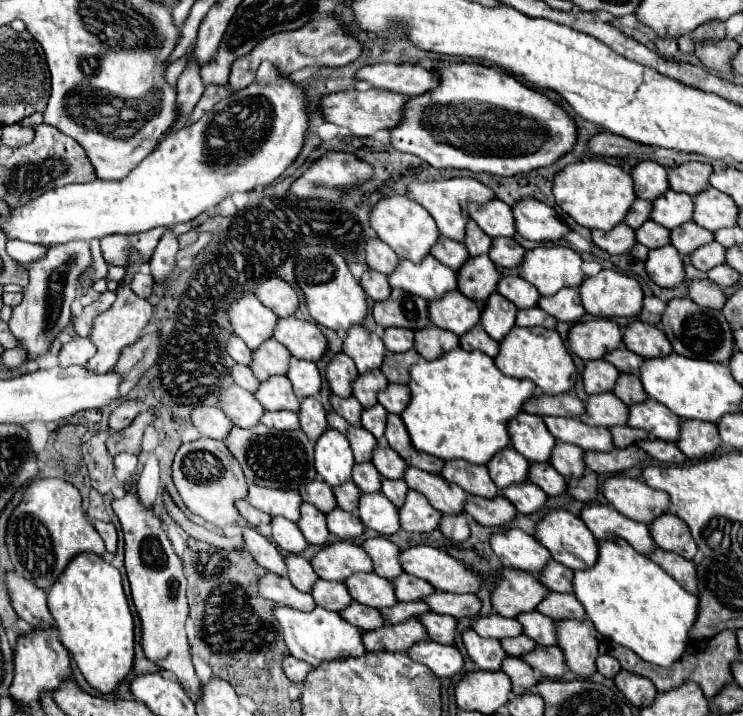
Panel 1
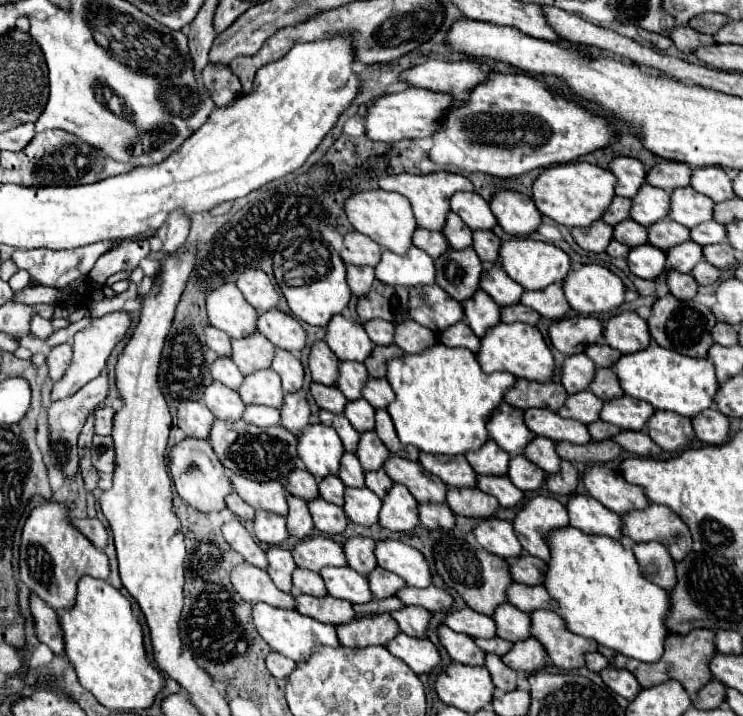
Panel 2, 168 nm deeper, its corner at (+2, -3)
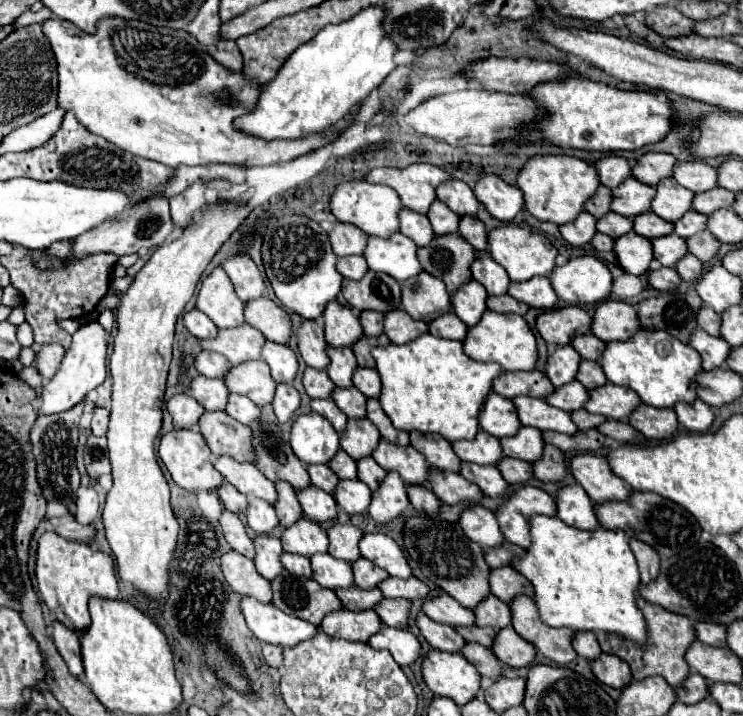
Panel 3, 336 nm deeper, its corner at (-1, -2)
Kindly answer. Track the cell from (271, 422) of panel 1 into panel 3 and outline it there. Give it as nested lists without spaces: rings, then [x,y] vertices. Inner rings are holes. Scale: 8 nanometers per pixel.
[[[239,394],[229,396],[229,406],[225,412],[231,414],[241,424],[253,424],[253,422],[257,422],[257,418],[261,418],[261,408],[255,406],[249,398],[239,396]]]

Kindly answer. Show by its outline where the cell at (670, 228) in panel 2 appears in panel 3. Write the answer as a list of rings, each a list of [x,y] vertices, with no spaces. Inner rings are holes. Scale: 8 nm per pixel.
[[[653,212],[639,214],[633,222],[635,222],[635,232],[645,236],[647,240],[673,234],[673,222],[665,222],[663,218],[657,218],[657,214]]]

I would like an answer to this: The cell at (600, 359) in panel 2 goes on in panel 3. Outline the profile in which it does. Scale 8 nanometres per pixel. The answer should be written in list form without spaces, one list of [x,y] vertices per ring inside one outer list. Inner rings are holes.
[[[583,334],[579,338],[573,338],[571,346],[581,354],[581,358],[585,360],[595,360],[599,362],[601,360],[601,354],[605,352],[605,342],[601,342],[597,336],[593,334]]]

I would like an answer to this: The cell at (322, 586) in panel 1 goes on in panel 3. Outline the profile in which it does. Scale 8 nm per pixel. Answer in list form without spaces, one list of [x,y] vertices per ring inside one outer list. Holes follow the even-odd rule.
[[[285,552],[281,556],[281,562],[285,566],[287,572],[291,572],[293,576],[303,576],[303,578],[313,578],[313,570],[311,570],[311,562],[309,558],[301,558],[297,554],[289,554]]]

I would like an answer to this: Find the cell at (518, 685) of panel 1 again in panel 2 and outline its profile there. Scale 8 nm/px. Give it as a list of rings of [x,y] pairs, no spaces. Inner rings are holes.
[[[486,653],[486,663],[484,667],[488,669],[492,681],[494,681],[494,687],[500,689],[500,691],[514,691],[516,689],[516,681],[518,681],[518,673],[510,667],[506,667],[502,663],[502,659],[494,653]]]

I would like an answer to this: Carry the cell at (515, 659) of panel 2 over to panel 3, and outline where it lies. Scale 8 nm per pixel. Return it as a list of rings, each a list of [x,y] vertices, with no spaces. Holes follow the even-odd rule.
[[[505,628],[499,630],[497,634],[497,646],[493,646],[495,656],[513,668],[523,668],[529,666],[537,654],[535,646],[531,642],[527,642],[525,638],[517,636],[513,628]]]

